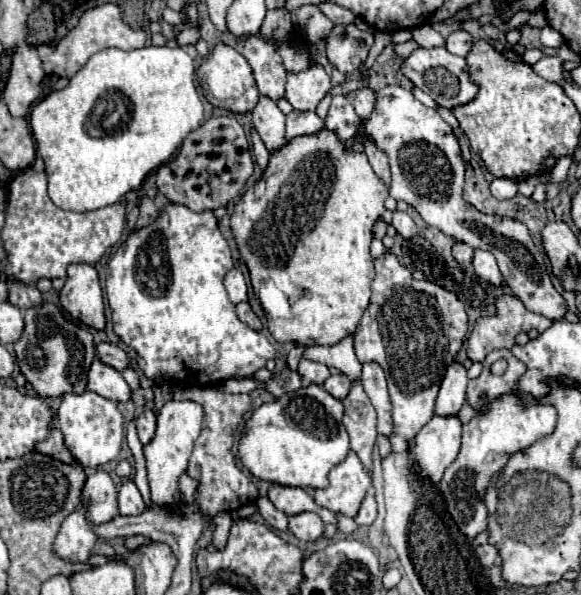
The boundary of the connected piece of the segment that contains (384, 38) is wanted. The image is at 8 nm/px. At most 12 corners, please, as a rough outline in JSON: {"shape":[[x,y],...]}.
{"shape":[[375,31],[374,44],[365,68],[371,68],[385,46],[391,44],[391,34]]}

